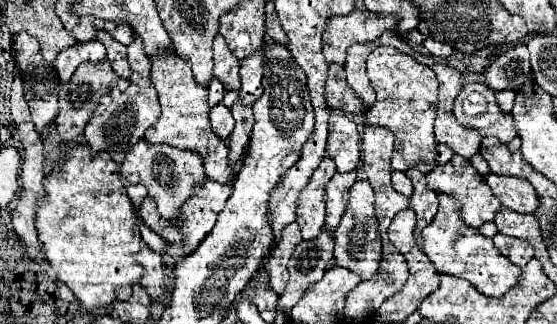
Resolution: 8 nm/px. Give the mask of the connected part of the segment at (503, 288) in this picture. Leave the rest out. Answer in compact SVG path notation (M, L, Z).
M437 193L439 197L439 211L435 219L421 231L423 237L423 251L435 265L439 273L447 273L453 277L467 279L477 291L481 291L487 297L501 297L511 287L515 287L521 269L511 265L509 259L505 259L499 249L493 245L489 237L483 237L477 229L467 227L459 215L459 203L451 199L451 195Z

